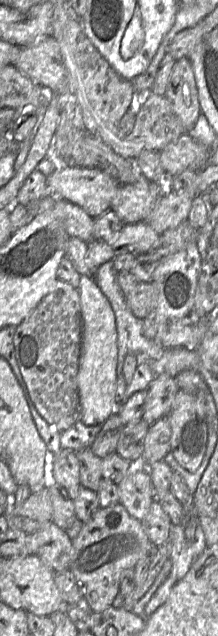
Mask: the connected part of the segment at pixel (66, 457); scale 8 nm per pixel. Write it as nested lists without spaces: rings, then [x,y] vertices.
[[[60,449],[54,454],[53,479],[69,499],[76,499],[81,487],[76,452],[70,449]]]

